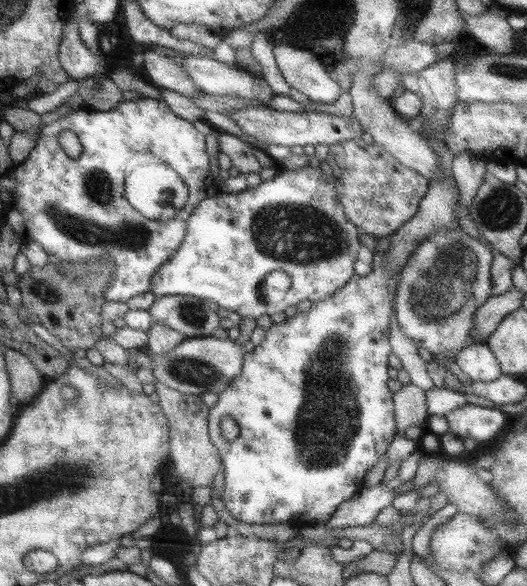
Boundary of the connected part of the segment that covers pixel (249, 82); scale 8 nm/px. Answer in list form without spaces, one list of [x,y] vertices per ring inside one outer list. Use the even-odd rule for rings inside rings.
[[[187,56],[176,57],[177,63],[188,73],[188,79],[194,87],[198,87],[201,92],[212,95],[229,95],[239,97],[244,101],[256,101],[258,106],[268,106],[275,93],[270,89],[270,85],[261,78],[260,75],[251,74],[247,70],[239,68],[235,63],[232,65],[216,61],[208,56]]]

